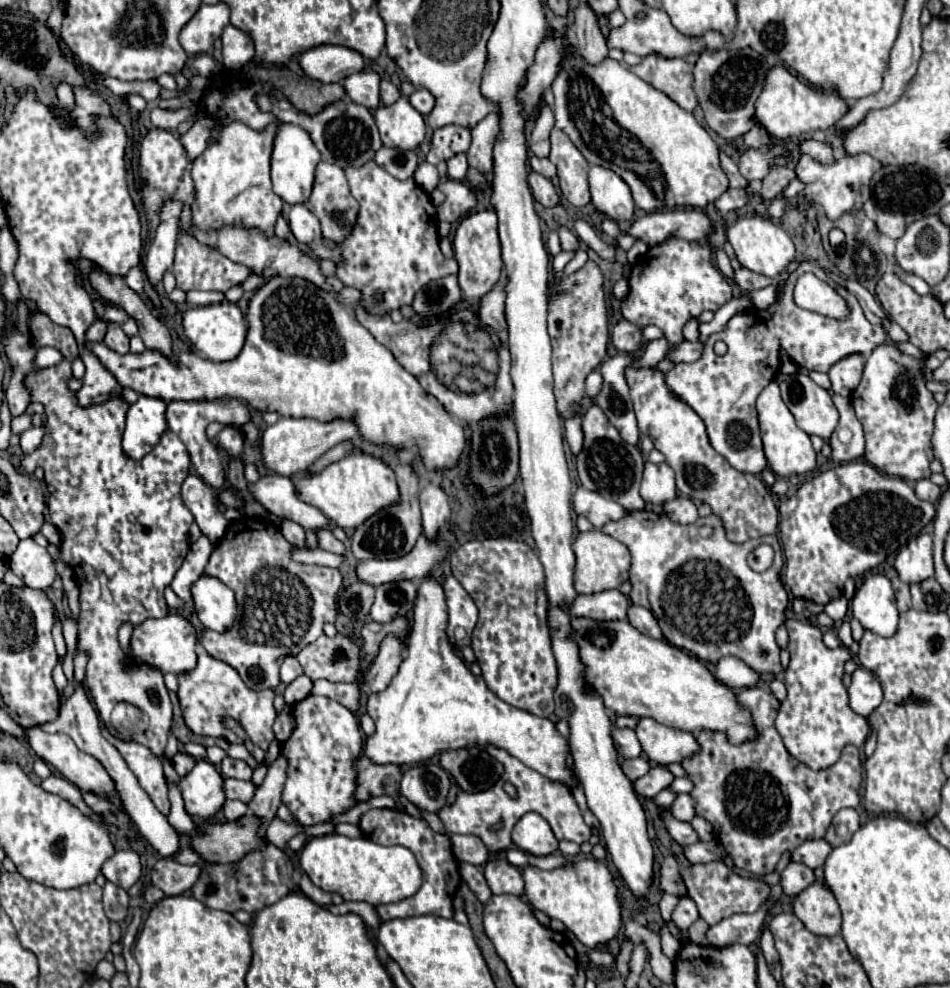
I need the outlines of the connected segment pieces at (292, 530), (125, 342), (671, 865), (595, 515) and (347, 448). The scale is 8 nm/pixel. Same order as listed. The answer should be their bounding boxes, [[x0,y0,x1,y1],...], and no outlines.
[[281,520,305,546],[105,322,129,354],[659,856,687,896],[573,486,627,528],[307,440,423,560]]

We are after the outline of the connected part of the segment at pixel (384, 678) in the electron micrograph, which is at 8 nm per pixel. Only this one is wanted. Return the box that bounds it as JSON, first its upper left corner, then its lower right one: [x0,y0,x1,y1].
[361,634,405,696]

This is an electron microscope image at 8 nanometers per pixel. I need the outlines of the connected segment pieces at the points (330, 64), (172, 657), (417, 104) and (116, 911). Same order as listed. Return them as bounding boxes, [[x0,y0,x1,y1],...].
[[297,46,365,82],[129,614,197,672],[409,88,435,116],[103,882,129,922]]

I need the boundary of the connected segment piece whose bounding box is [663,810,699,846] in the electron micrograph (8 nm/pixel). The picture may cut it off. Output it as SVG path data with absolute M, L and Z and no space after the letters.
M669 810L663 812L663 820L665 820L665 826L667 826L667 832L673 836L673 840L677 840L681 846L687 846L687 844L695 844L699 838L697 838L697 832L691 828L691 824L687 822L679 822L675 820Z

